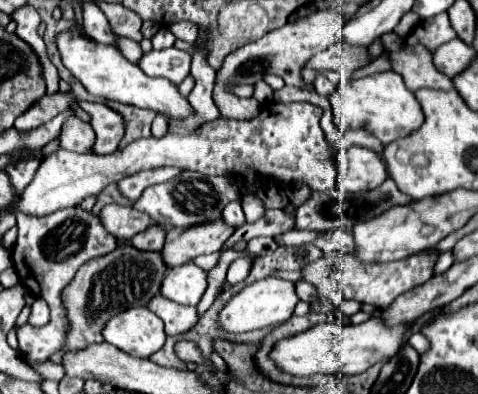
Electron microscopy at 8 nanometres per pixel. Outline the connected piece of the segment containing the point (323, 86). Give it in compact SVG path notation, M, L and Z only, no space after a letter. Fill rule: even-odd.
M318 69L316 71L316 77L314 77L314 89L320 93L320 95L330 95L340 83L340 75L336 71L326 71L326 69Z

